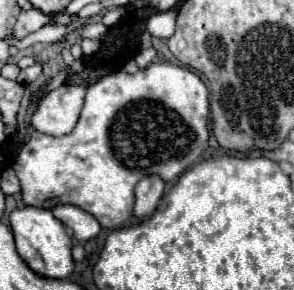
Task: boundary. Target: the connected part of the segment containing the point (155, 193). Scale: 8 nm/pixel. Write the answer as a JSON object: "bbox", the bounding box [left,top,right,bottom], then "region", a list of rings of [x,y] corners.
{"bbox":[134,175,164,217],"region":[[[150,175],[148,179],[142,179],[136,185],[136,205],[134,205],[134,215],[136,217],[148,217],[156,211],[158,201],[164,193],[164,181],[158,175]]]}

